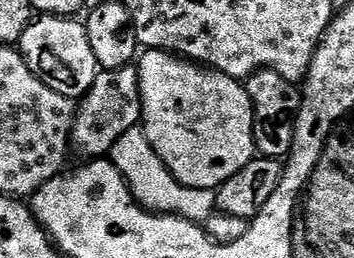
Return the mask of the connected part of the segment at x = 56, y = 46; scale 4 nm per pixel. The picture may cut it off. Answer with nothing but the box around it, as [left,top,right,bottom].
[18,16,98,99]

